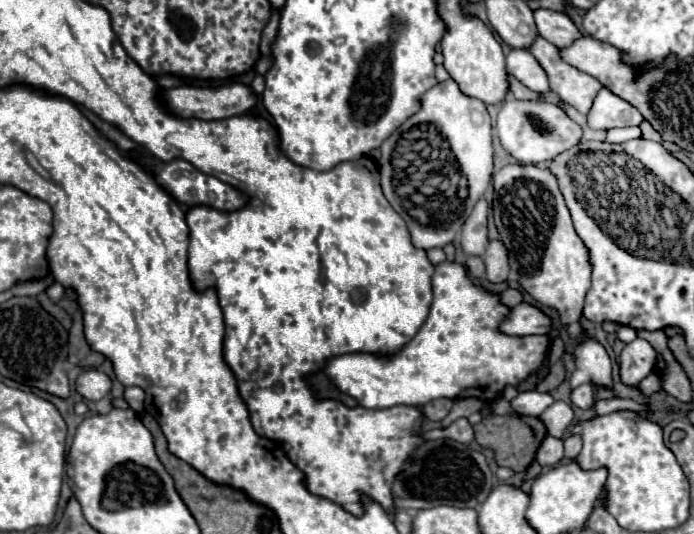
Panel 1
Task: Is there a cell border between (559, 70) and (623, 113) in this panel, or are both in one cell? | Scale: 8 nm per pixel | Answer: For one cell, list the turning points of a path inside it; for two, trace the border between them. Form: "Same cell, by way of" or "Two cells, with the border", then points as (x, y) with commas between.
Two cells, with the border (587, 114), (589, 114), (589, 111), (593, 106), (597, 93), (599, 93), (599, 91), (603, 88)

